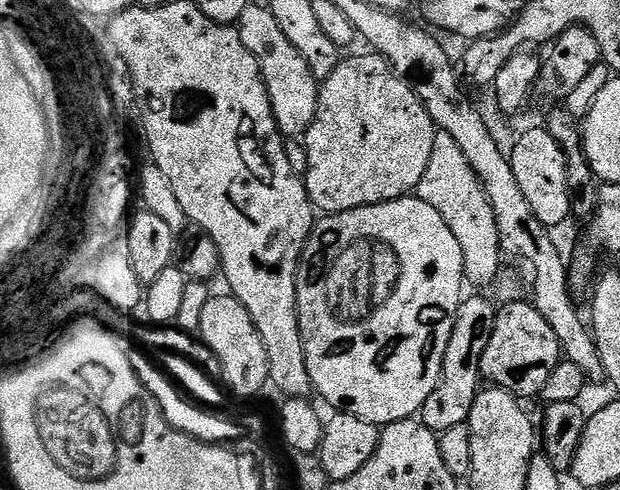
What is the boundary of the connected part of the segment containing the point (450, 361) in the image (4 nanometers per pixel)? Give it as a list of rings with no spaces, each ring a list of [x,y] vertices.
[[[485,295],[473,296],[477,297],[466,296],[457,308],[455,327],[447,343],[447,355],[443,359],[441,378],[435,391],[427,395],[427,403],[423,403],[419,414],[419,420],[438,435],[447,431],[447,427],[459,427],[468,422],[477,394],[483,388],[481,360],[483,351],[487,351],[487,343],[491,343],[491,335],[495,331],[498,306],[492,305]]]

